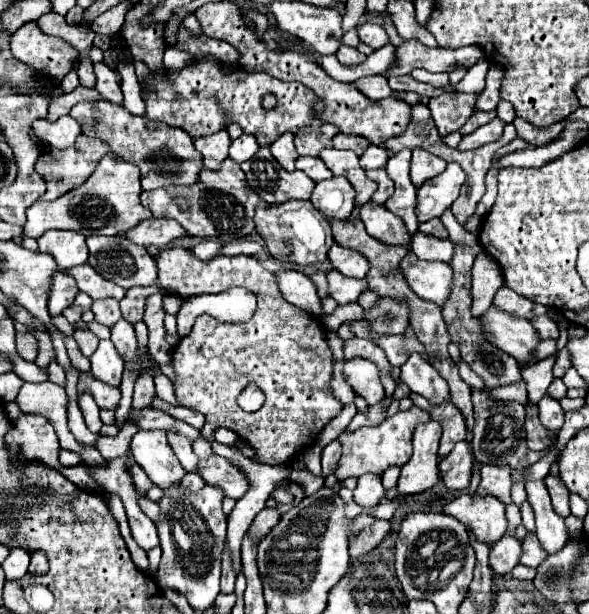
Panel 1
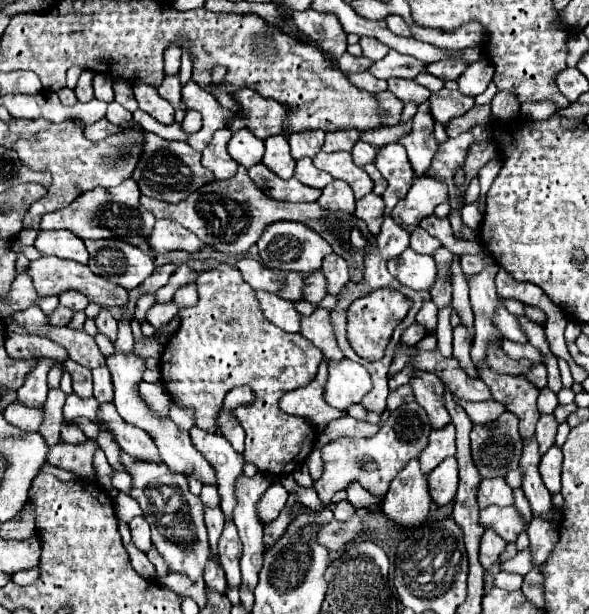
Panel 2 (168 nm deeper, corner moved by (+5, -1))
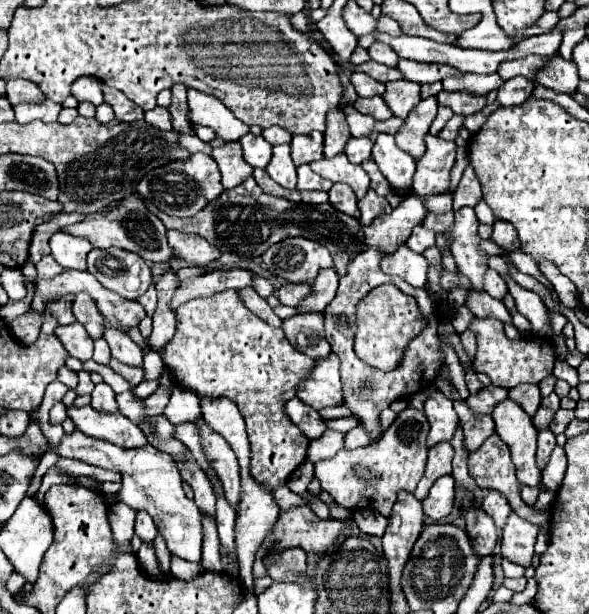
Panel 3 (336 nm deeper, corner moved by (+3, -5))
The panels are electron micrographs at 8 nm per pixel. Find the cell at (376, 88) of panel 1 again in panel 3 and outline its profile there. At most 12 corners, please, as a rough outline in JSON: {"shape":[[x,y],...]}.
{"shape":[[354,72],[350,82],[358,96],[364,98],[384,94],[386,86]]}

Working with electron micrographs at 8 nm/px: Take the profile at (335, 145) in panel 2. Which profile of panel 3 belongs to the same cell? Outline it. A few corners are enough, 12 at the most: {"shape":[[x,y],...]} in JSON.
{"shape":[[342,108],[330,110],[324,156],[342,154],[352,134]]}

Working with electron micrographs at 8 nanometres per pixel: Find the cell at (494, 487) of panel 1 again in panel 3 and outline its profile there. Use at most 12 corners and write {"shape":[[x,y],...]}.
{"shape":[[488,490],[482,510],[504,528],[512,508],[498,490]]}

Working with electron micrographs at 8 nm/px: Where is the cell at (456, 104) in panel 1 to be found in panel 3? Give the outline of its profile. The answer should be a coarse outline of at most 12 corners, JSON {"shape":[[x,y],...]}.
{"shape":[[444,92],[436,98],[454,114],[476,114],[486,96],[468,92]]}

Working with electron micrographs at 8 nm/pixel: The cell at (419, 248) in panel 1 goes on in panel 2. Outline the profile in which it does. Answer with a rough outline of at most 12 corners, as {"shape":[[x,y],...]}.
{"shape":[[424,228],[410,234],[410,248],[418,254],[432,254],[442,244]]}

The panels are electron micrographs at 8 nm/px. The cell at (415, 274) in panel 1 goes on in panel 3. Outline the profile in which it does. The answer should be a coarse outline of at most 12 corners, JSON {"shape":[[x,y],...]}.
{"shape":[[406,244],[380,262],[414,288],[428,282],[428,262]]}

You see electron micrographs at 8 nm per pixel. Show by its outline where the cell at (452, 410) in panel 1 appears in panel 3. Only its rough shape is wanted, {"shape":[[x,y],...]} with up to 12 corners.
{"shape":[[438,442],[428,450],[428,464],[414,494],[424,500],[430,486],[452,472],[454,448]]}

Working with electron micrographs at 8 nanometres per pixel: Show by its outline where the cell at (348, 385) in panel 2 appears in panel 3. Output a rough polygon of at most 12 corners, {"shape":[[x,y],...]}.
{"shape":[[340,358],[316,360],[298,398],[314,410],[344,404]]}

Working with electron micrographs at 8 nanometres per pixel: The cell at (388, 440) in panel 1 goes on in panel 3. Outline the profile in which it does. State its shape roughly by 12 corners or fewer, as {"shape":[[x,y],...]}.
{"shape":[[414,406],[370,446],[316,462],[336,504],[388,518],[428,460]]}

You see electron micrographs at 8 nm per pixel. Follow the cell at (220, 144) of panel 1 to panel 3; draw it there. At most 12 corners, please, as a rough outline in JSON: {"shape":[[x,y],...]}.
{"shape":[[240,142],[212,148],[222,186],[234,188],[252,176]]}

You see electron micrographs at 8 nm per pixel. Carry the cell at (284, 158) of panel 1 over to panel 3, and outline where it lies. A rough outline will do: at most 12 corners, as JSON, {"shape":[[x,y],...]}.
{"shape":[[290,144],[274,146],[266,172],[284,188],[296,188]]}

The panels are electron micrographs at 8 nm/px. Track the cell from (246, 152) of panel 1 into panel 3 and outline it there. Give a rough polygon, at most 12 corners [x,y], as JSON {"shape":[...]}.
{"shape":[[248,132],[240,138],[244,160],[252,168],[266,168],[272,146]]}

